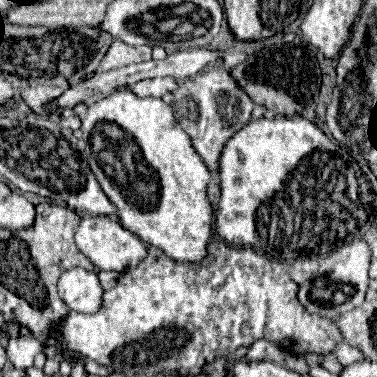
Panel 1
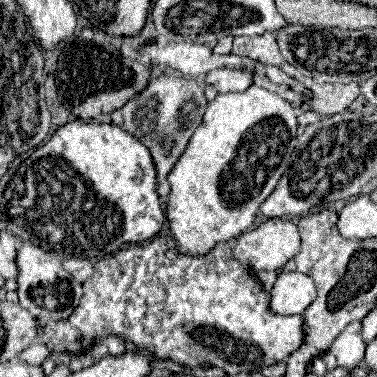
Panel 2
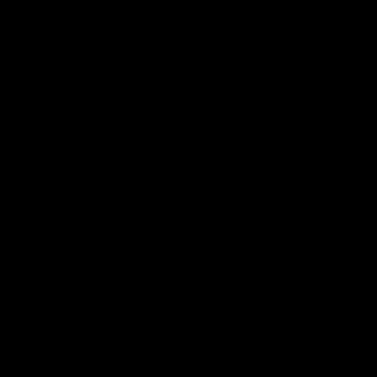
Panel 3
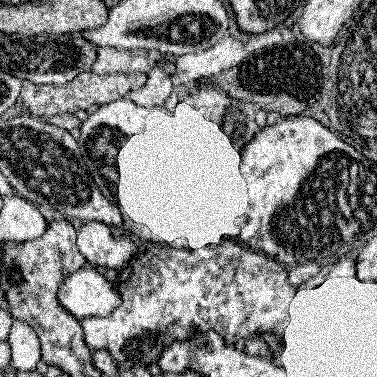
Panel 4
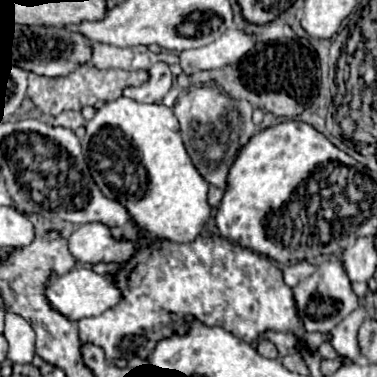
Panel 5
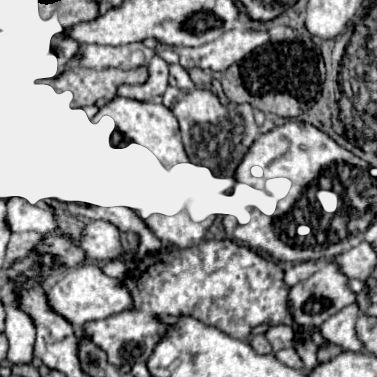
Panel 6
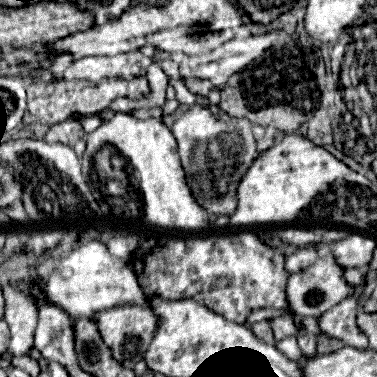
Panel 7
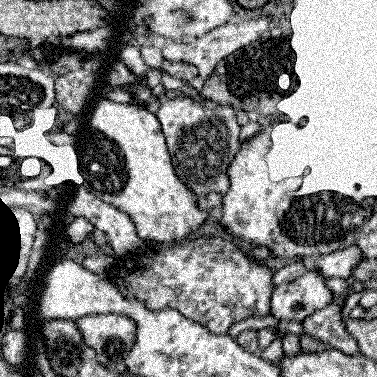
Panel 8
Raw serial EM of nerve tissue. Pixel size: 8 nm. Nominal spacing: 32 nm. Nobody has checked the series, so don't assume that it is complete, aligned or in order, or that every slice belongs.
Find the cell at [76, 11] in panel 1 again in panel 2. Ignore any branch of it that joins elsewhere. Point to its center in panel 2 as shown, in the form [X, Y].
[310, 6]

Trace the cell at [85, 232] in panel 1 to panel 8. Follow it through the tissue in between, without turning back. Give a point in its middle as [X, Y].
[80, 231]

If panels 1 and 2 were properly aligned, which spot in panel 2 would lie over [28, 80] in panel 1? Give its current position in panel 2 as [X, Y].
[351, 78]

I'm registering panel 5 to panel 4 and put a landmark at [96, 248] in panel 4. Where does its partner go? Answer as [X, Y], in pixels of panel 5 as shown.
[91, 249]

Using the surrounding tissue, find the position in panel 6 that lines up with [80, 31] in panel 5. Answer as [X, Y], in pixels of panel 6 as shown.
[77, 34]

